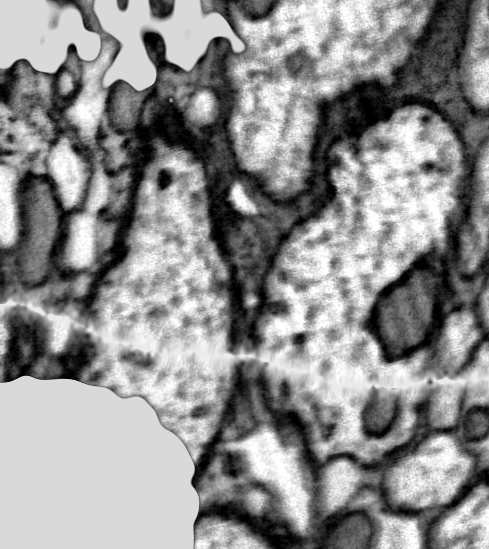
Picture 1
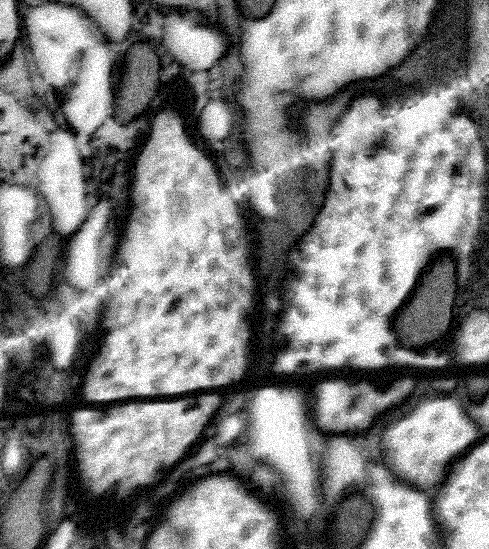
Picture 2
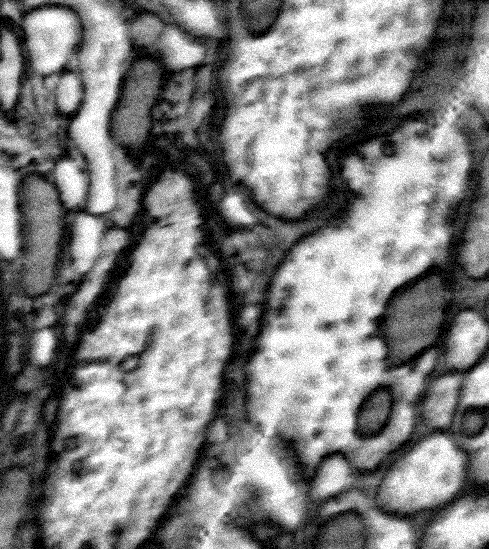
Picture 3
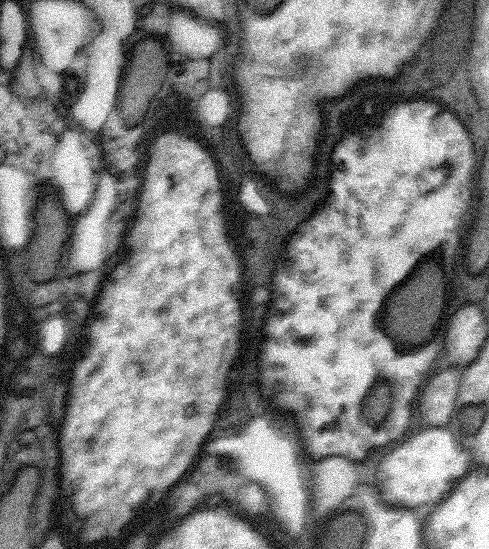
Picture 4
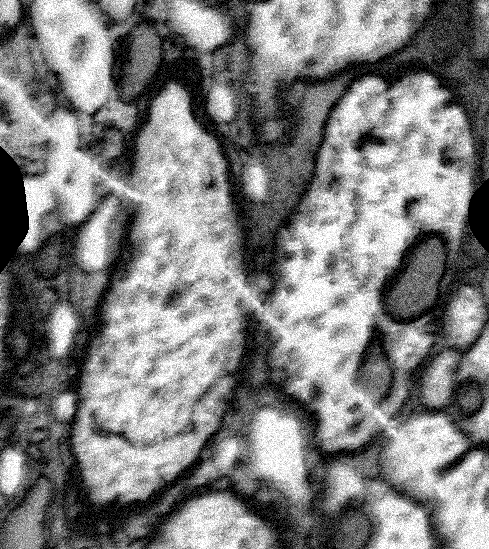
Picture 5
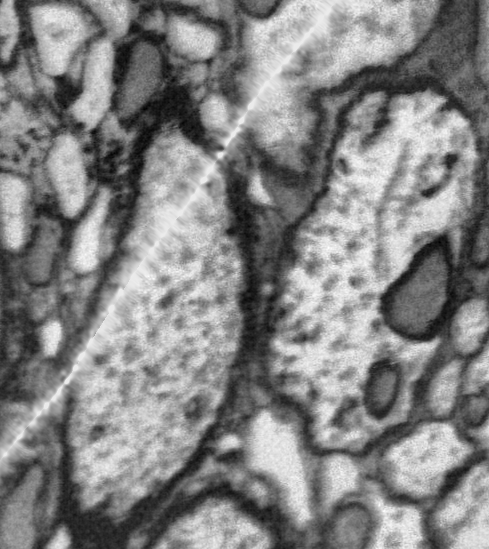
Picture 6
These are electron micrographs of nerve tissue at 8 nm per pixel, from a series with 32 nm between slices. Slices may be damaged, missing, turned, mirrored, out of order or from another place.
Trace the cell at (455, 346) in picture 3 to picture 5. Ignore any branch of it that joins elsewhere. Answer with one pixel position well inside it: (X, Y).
(464, 318)

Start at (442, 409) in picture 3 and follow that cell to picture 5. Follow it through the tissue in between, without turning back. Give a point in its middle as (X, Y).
(437, 387)

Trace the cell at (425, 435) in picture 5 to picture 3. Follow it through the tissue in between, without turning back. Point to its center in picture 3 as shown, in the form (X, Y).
(434, 471)

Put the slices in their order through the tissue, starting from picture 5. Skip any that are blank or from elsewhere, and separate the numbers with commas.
5, 2, 6, 4, 1, 3

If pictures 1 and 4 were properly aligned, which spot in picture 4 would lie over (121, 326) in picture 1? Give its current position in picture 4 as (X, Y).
(128, 325)

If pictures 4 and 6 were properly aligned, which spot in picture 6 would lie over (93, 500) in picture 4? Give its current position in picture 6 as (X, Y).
(96, 496)

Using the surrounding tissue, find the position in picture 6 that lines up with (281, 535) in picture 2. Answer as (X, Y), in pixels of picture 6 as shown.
(278, 545)

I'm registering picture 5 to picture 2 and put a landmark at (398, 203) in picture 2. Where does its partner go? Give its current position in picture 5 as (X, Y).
(386, 190)

